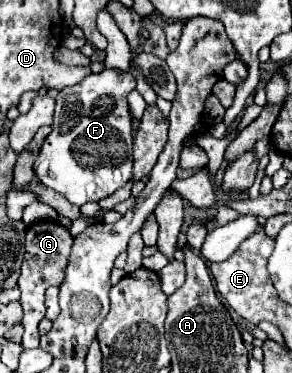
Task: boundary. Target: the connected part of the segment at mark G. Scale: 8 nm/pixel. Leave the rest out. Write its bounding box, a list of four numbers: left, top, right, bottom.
[19,221,73,349]

